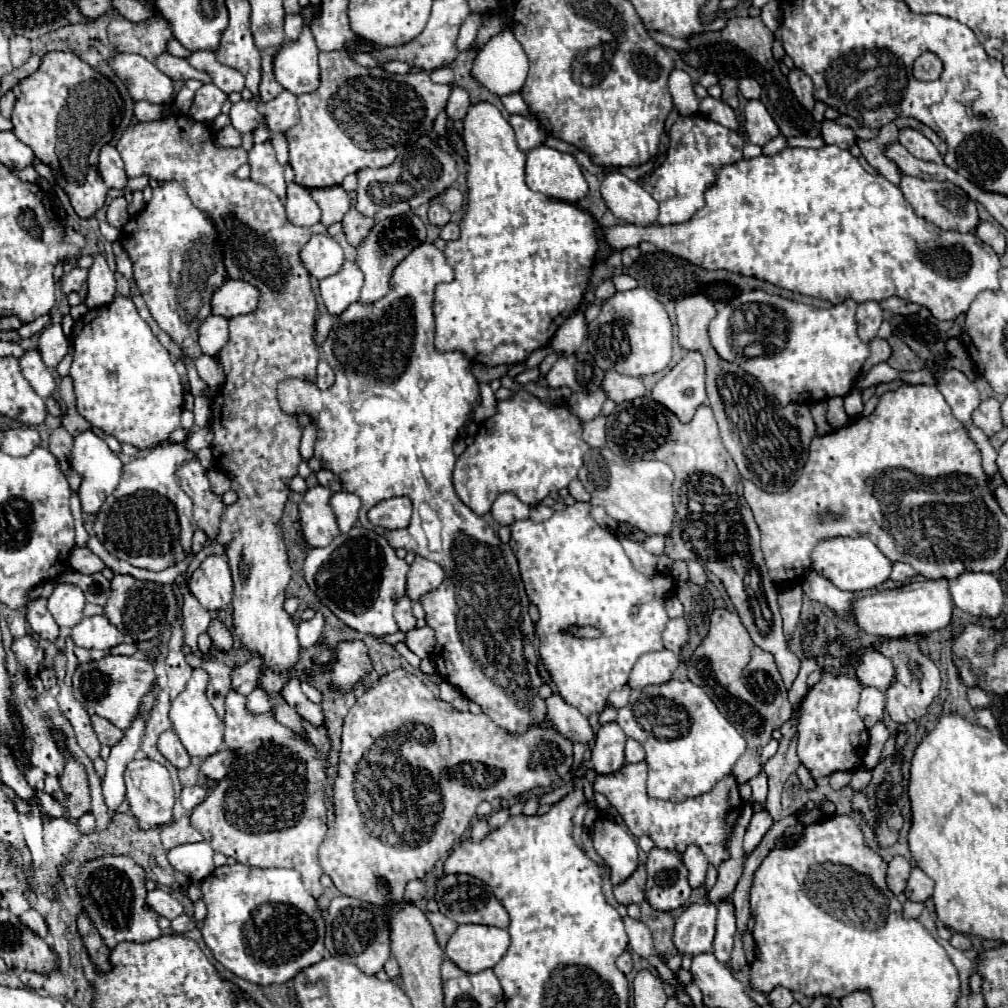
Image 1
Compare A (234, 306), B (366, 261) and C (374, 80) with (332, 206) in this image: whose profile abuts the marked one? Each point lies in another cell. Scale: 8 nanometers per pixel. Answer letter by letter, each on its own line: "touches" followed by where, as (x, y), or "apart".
A: apart
B: apart
C: touches (326, 188)

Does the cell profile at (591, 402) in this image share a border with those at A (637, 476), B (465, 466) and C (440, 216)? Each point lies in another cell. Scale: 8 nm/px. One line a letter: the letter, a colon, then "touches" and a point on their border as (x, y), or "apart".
A: apart
B: touches (574, 413)
C: apart

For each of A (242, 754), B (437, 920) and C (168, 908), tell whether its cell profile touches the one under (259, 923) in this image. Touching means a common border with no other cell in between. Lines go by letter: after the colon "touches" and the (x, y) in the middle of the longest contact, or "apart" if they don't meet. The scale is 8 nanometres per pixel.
A: touches (281, 867)
B: apart
C: apart

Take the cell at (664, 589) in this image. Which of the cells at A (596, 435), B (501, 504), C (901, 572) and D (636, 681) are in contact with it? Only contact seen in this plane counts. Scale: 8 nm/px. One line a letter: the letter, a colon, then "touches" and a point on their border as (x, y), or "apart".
A: apart
B: touches (517, 520)
C: apart
D: touches (637, 660)

